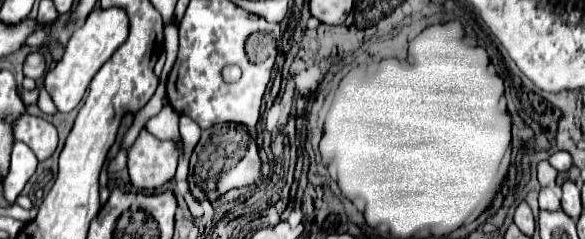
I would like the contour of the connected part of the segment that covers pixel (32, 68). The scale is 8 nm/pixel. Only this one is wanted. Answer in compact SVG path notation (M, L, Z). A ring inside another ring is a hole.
M30 52L24 60L24 68L22 68L22 74L26 78L32 78L34 82L42 80L44 78L44 72L46 72L46 60L44 60L44 54L42 52Z

